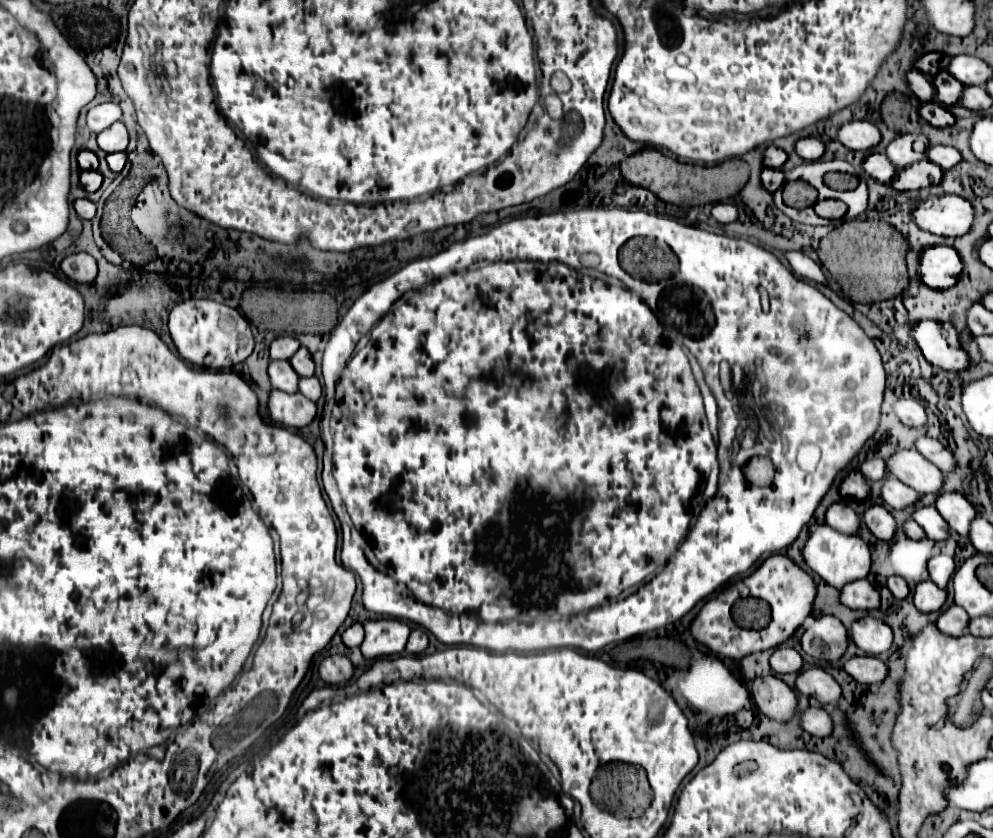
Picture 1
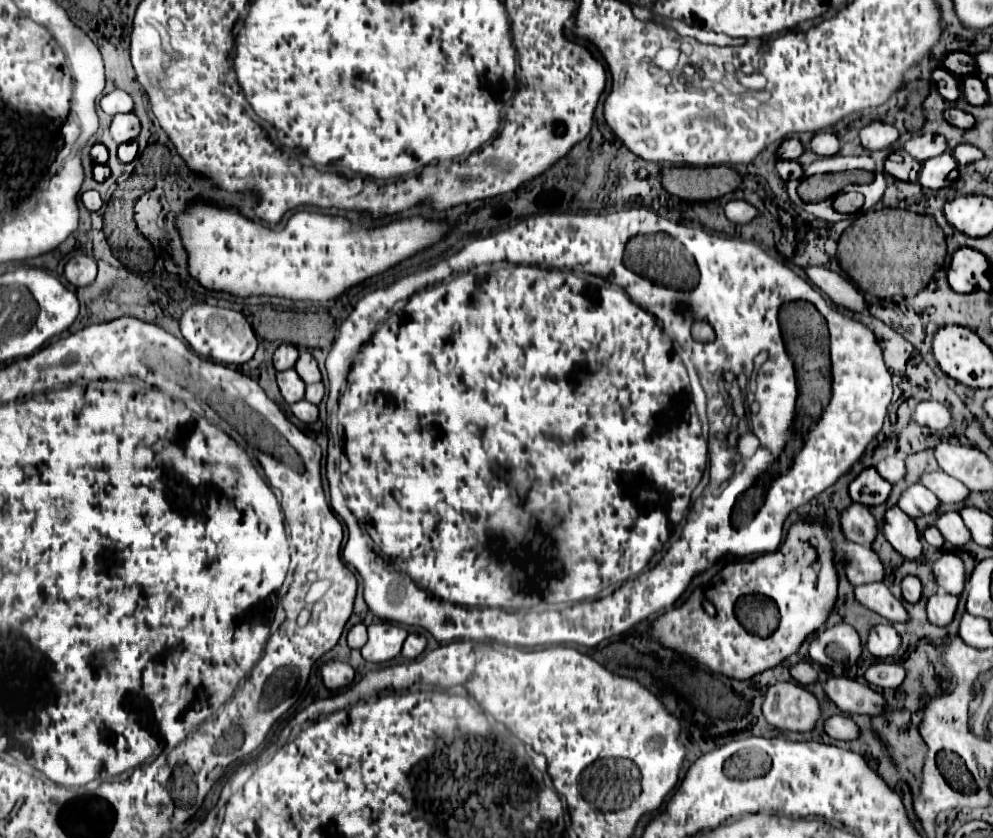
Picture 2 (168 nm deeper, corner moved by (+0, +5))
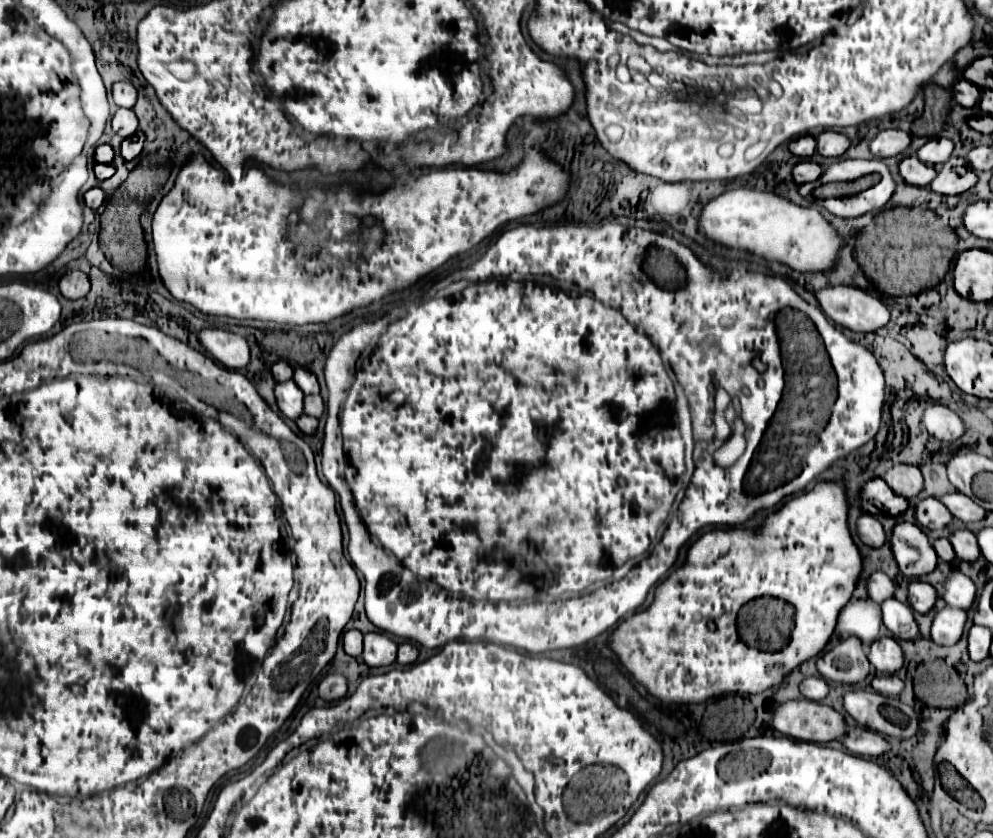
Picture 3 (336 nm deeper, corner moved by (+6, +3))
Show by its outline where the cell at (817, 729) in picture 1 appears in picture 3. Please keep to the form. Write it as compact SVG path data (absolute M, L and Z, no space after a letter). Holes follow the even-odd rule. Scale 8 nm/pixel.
M850 727L842 743L852 751L854 755L866 755L866 757L880 757L890 751L890 743L876 731Z

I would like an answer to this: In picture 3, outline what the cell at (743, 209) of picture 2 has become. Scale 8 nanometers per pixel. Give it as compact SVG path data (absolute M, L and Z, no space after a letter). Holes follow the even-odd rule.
M746 187L730 189L708 201L700 211L698 229L714 243L782 263L804 275L836 269L844 245L842 235L814 207L800 207L774 191Z

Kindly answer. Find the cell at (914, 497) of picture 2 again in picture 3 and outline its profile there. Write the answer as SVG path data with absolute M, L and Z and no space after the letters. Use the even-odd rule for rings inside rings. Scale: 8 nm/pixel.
M928 497L924 501L920 501L918 509L916 509L916 519L922 527L928 529L944 529L952 523L952 513L946 509L946 505L942 505L942 501Z

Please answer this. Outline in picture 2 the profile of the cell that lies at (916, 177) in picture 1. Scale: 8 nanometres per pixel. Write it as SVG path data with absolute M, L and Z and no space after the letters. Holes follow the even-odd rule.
M942 153L922 163L918 183L928 189L942 189L952 183L950 173L956 169L956 161L950 153Z

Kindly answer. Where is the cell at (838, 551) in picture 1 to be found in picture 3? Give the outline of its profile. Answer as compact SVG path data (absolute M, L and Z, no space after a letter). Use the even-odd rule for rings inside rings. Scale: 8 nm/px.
M872 573L872 577L868 579L868 593L876 603L882 603L890 597L894 597L894 581L886 575L886 573Z

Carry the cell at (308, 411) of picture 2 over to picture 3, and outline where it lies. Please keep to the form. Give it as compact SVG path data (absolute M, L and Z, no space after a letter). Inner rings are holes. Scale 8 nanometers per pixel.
M302 415L302 417L298 417L296 425L300 427L300 431L302 431L304 435L312 435L312 433L316 431L316 427L318 427L318 419L308 417L308 415Z

